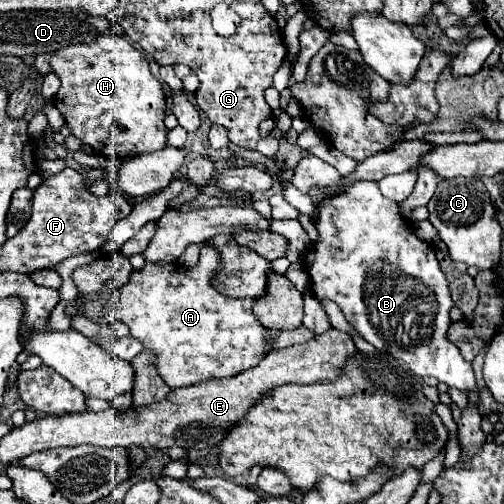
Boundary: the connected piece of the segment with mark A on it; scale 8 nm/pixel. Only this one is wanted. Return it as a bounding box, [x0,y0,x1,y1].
[109,245,265,387]

